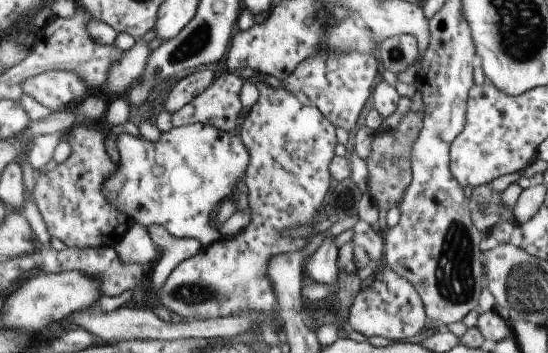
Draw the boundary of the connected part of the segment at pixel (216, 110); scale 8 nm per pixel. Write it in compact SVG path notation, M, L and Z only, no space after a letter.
M224 70L219 77L214 77L205 92L199 93L197 98L170 115L171 126L199 123L225 134L234 133L242 108L238 99L242 81L237 74Z

